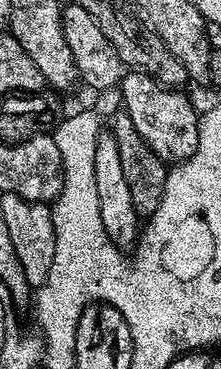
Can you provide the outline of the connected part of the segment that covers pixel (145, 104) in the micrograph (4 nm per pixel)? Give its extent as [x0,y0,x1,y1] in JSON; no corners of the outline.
[120,70,200,166]

